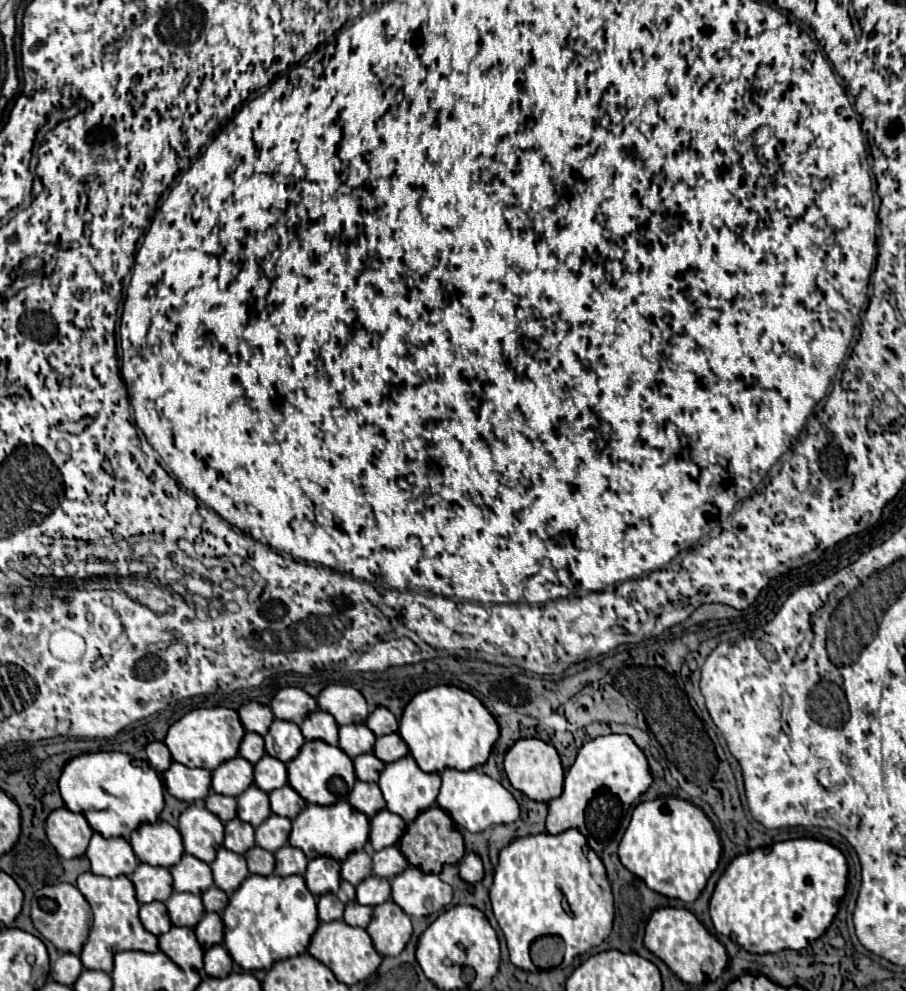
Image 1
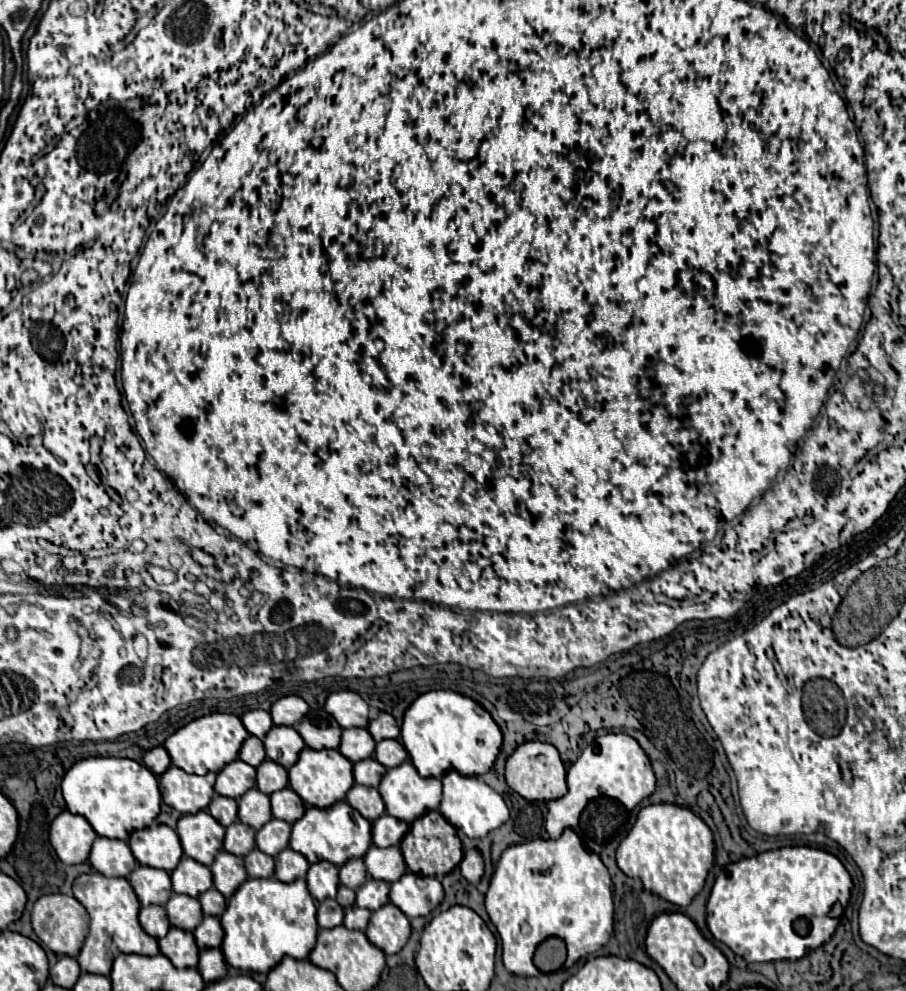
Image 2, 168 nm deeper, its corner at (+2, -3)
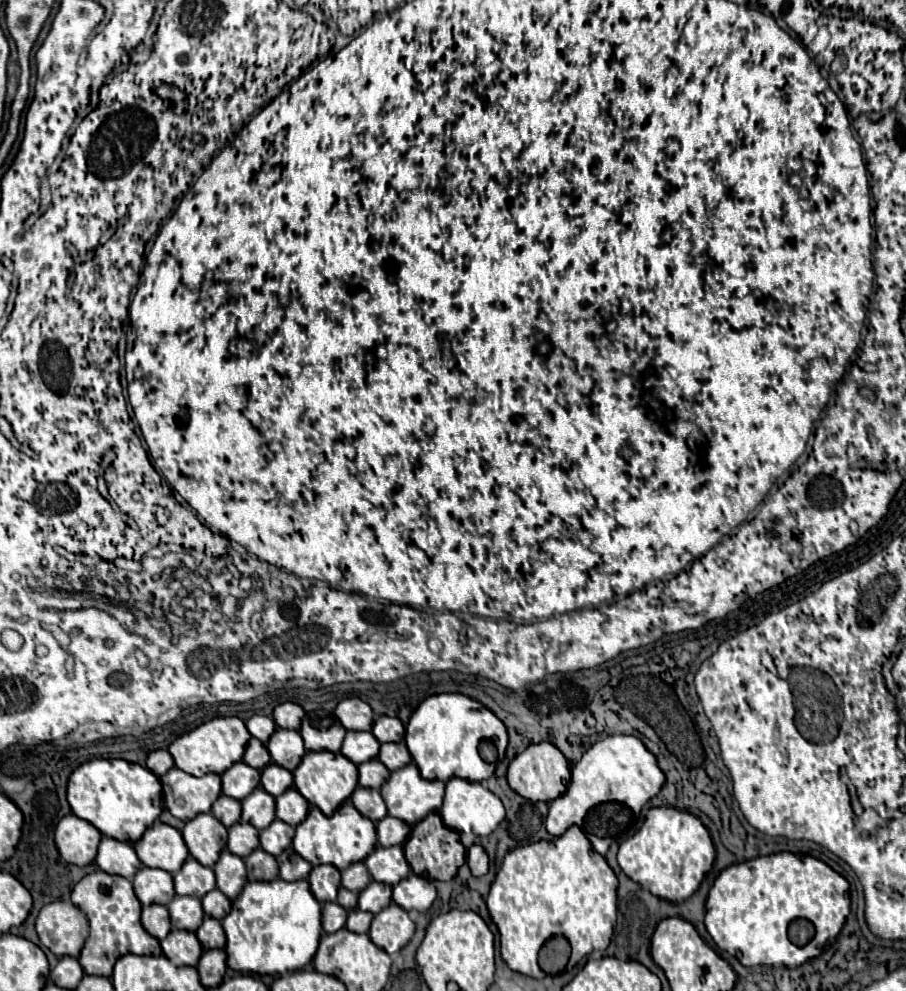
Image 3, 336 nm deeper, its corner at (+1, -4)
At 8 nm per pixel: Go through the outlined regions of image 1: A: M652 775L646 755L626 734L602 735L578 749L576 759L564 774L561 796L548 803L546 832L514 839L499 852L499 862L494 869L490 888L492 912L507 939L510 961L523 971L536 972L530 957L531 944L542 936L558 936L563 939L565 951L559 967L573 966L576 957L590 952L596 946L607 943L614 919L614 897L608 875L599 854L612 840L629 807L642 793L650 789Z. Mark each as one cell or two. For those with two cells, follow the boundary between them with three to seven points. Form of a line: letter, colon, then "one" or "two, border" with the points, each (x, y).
A: two, border (546, 832), (556, 834), (569, 827), (576, 828), (598, 855)

